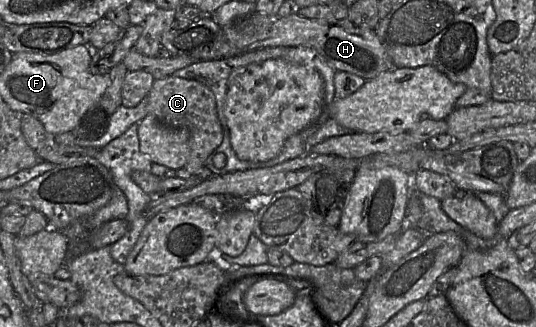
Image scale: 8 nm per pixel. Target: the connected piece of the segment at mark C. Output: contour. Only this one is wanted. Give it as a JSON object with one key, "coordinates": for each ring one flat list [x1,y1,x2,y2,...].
{"coordinates":[[167,76,154,79,147,95,147,105,148,114,153,115,161,123,185,127,190,131,190,155,184,168,191,176,197,175,223,140,223,129,217,115,213,92,196,80]]}

